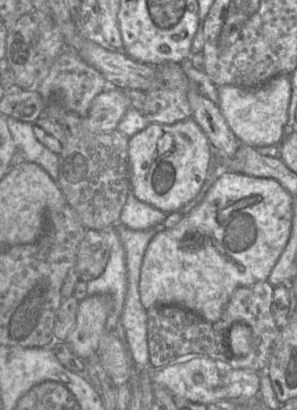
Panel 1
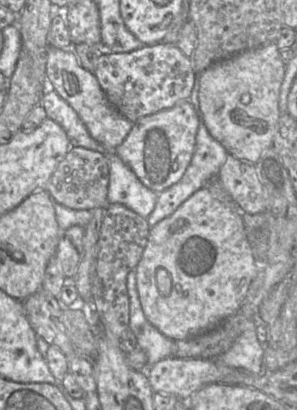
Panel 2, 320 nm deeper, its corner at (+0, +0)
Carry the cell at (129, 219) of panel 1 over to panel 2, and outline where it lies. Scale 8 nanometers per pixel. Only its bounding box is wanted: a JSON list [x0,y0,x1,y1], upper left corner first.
[107,152,158,220]

